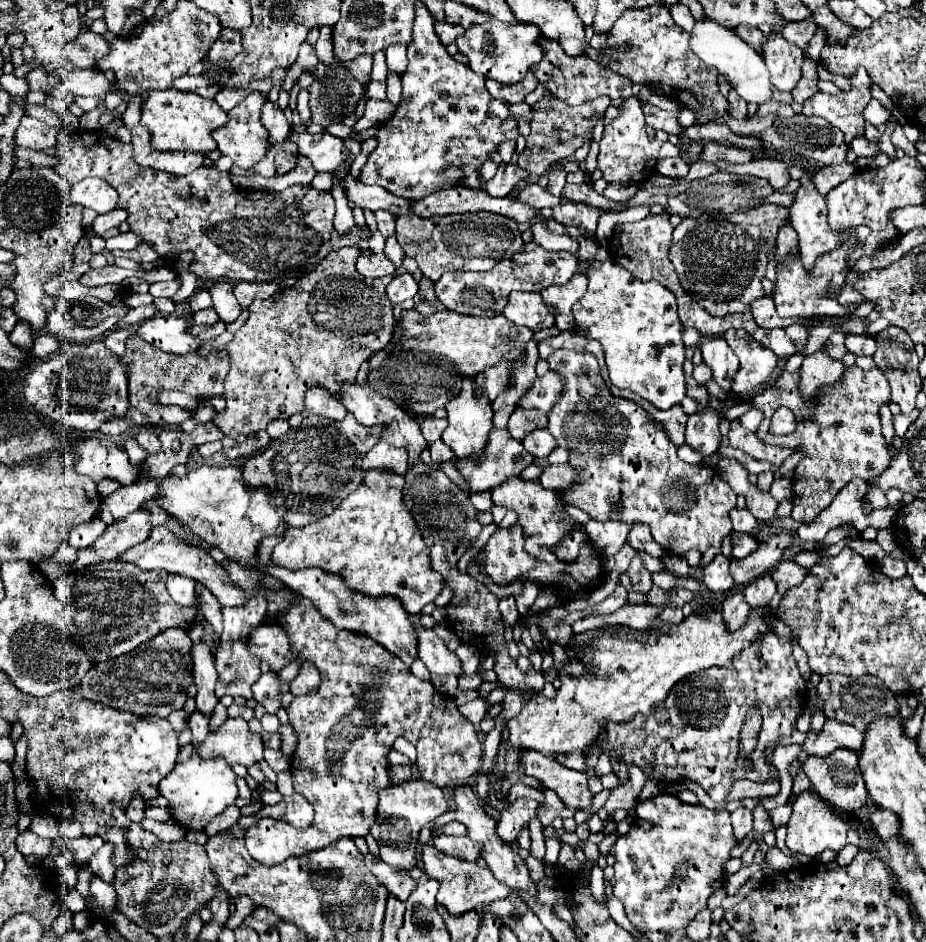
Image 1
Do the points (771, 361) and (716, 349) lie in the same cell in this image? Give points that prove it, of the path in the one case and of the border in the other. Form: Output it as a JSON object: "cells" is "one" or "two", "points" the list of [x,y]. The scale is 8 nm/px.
{"cells":"two","points":[[723,336],[727,345],[739,357],[738,374],[734,377],[731,391]]}

